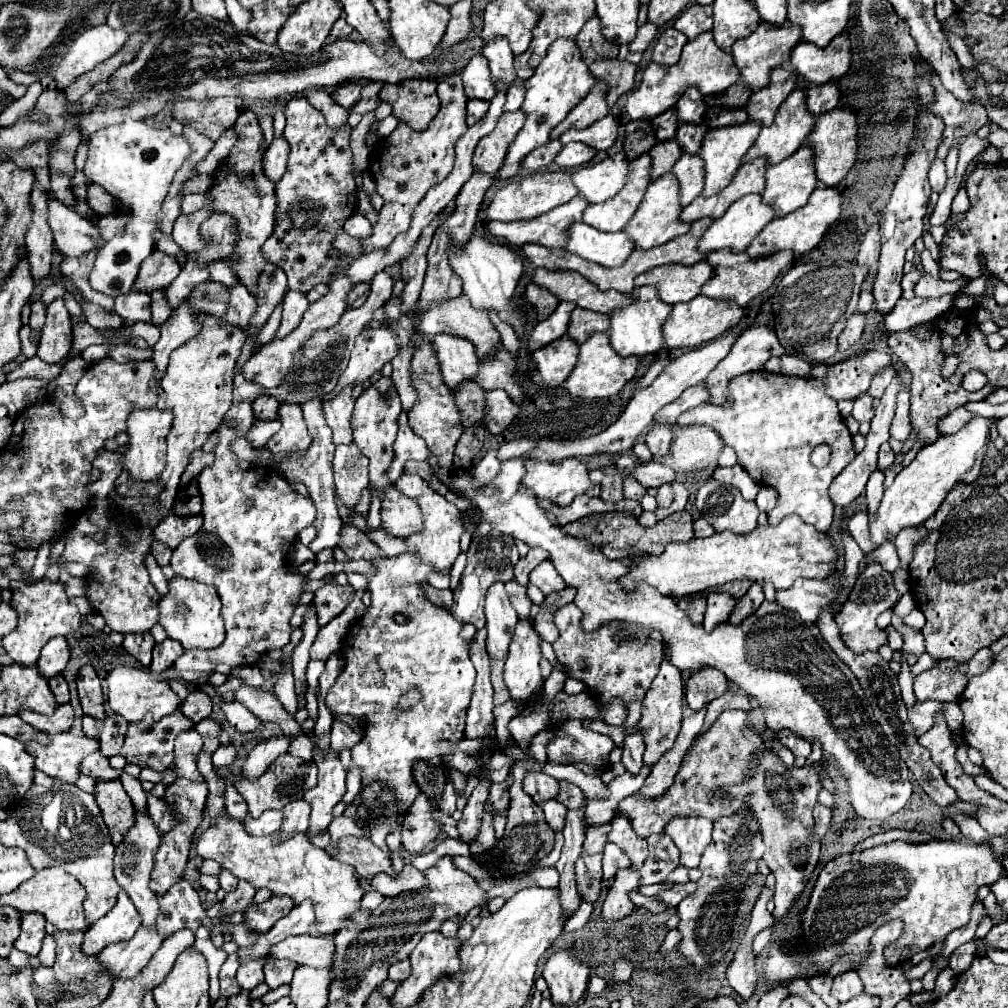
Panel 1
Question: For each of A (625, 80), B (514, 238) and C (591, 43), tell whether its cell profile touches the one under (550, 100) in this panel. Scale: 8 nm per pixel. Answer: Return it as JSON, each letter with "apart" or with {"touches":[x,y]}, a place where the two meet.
{"A":{"touches":[593,73]},"B":"apart","C":{"touches":[581,52]}}

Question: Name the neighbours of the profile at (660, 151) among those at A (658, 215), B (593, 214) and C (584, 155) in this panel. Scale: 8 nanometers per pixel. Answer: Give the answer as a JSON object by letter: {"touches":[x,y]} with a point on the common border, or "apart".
{"A":{"touches":[661,176]},"B":{"touches":[649,166]},"C":"apart"}

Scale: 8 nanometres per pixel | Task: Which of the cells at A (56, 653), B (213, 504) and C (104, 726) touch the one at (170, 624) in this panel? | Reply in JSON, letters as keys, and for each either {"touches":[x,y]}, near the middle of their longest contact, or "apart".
{"A":"apart","B":{"touches":[220,610]},"C":"apart"}

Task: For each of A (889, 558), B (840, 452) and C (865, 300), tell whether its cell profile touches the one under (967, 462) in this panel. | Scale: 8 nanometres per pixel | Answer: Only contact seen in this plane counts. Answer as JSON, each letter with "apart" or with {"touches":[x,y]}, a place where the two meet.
{"A":{"touches":[885,542]},"B":"apart","C":"apart"}

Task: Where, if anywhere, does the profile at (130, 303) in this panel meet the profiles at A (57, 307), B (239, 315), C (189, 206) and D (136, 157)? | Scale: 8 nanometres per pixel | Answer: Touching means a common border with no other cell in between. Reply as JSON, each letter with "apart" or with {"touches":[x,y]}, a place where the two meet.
{"A":"apart","B":"apart","C":"apart","D":{"touches":[124,293]}}

